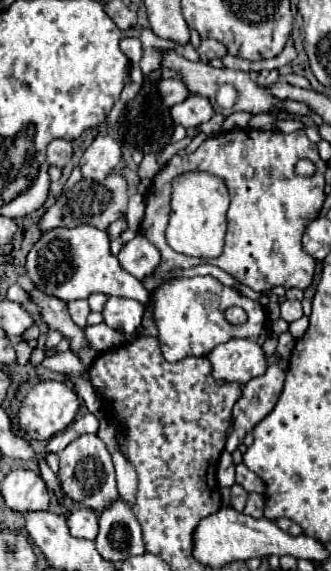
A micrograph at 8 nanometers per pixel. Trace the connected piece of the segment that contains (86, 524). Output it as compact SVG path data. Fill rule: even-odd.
M79 508L69 514L67 526L71 536L93 540L97 536L97 514L87 508Z

